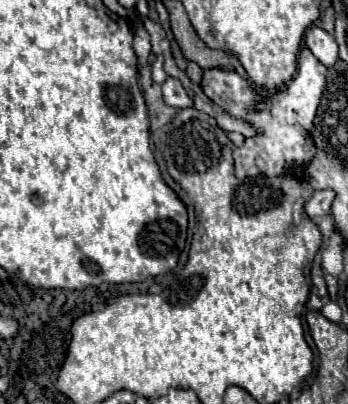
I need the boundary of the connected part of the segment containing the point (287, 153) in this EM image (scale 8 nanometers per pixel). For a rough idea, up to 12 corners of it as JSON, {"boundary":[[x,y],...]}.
{"boundary":[[304,48],[294,78],[264,100],[236,72],[202,92],[262,130],[234,150],[238,178],[282,176],[314,152],[326,66]]}

